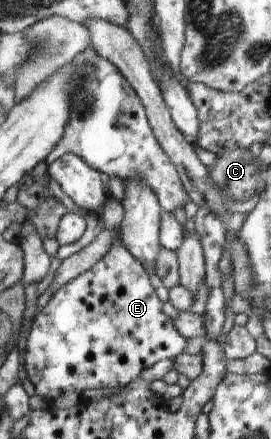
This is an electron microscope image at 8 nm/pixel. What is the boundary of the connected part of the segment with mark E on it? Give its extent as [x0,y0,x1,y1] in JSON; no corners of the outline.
[26,199,187,404]

